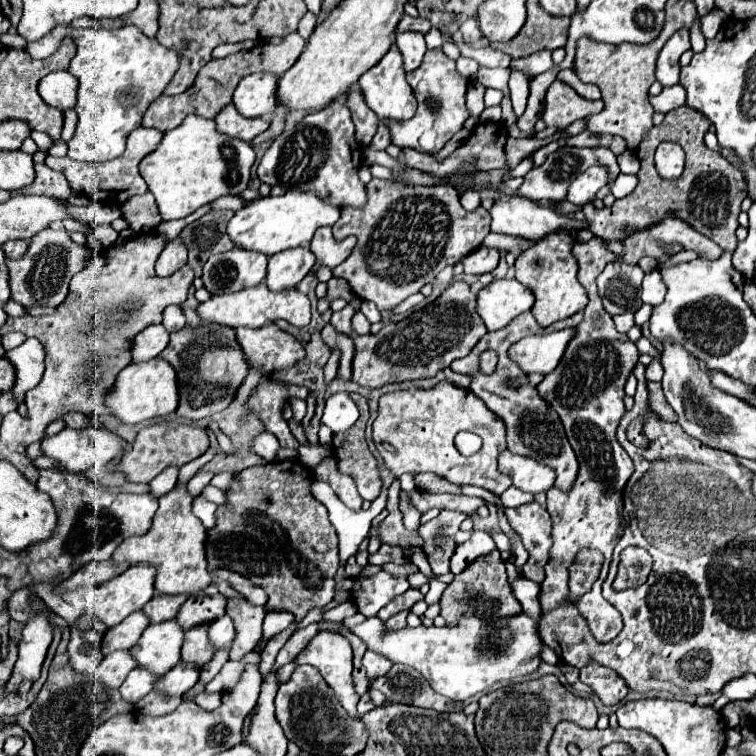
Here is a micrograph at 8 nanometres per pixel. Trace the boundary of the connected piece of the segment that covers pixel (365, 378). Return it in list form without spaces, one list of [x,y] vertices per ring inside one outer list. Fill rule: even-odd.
[[[455,281],[451,287],[443,291],[443,295],[437,301],[423,307],[423,311],[415,311],[413,315],[409,315],[399,323],[389,321],[377,335],[369,333],[361,337],[353,333],[351,318],[360,310],[361,302],[361,299],[356,298],[342,310],[333,312],[331,325],[353,339],[355,357],[353,357],[351,379],[363,387],[383,387],[385,383],[393,381],[433,377],[437,371],[449,367],[453,359],[465,357],[477,345],[477,341],[487,333],[485,323],[477,315],[477,297],[469,291],[469,285],[463,281]],[[425,313],[427,313],[427,333],[425,333]]]

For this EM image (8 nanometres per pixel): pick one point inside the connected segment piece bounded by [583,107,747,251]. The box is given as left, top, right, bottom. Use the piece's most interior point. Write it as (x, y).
(708, 196)

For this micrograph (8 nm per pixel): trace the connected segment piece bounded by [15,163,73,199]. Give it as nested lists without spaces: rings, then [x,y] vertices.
[[[35,163],[35,171],[37,177],[33,185],[29,185],[29,189],[19,189],[15,195],[51,195],[59,199],[69,199],[73,195],[63,173],[49,169],[45,163]]]

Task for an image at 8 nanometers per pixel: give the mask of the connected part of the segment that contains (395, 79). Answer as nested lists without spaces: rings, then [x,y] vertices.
[[[393,43],[391,49],[385,53],[385,57],[375,65],[371,67],[367,73],[361,75],[359,79],[359,87],[365,95],[365,101],[367,105],[377,113],[379,117],[379,131],[377,135],[373,137],[371,141],[371,149],[379,149],[379,151],[385,151],[389,145],[391,145],[391,133],[389,129],[385,127],[385,119],[391,117],[391,119],[409,119],[415,115],[415,109],[417,109],[417,101],[413,97],[413,91],[409,87],[409,83],[405,81],[405,69],[403,69],[403,61],[401,61],[401,53],[397,49],[397,45]]]

